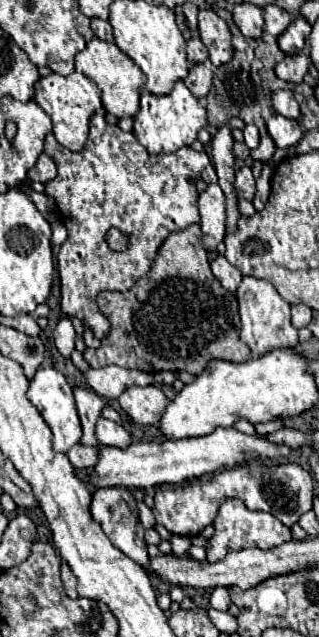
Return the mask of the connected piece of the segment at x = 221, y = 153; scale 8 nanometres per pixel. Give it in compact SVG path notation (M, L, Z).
M229 123L217 127L213 141L211 141L211 159L219 177L219 187L225 193L225 203L227 203L227 229L225 233L229 235L235 231L235 223L239 221L241 213L237 207L237 191L233 187L235 181L235 155L233 155L233 127Z

